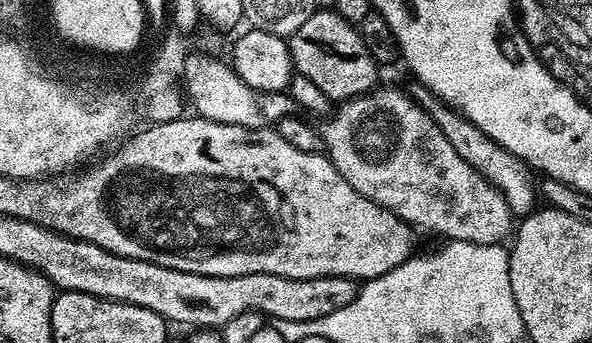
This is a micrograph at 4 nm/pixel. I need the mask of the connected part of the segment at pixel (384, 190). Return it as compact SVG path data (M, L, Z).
M374 89L367 95L361 96L359 99L349 99L339 104L338 110L334 117L327 120L328 128L323 128L324 146L328 160L335 165L338 173L342 173L342 177L354 189L358 189L358 193L362 193L362 197L366 197L370 201L374 201L378 205L382 205L390 213L394 213L399 219L411 225L413 228L421 227L424 231L433 231L436 235L445 235L443 238L448 241L457 243L477 243L478 245L490 245L491 243L500 245L509 238L510 232L514 227L514 216L512 210L506 205L506 201L502 197L502 193L494 185L490 185L483 177L475 171L470 165L466 165L466 161L462 161L462 157L458 157L454 145L450 145L450 141L446 141L442 129L438 129L438 125L434 125L434 121L430 117L430 113L426 113L420 108L413 99L408 98L403 90L400 91L380 91Z

